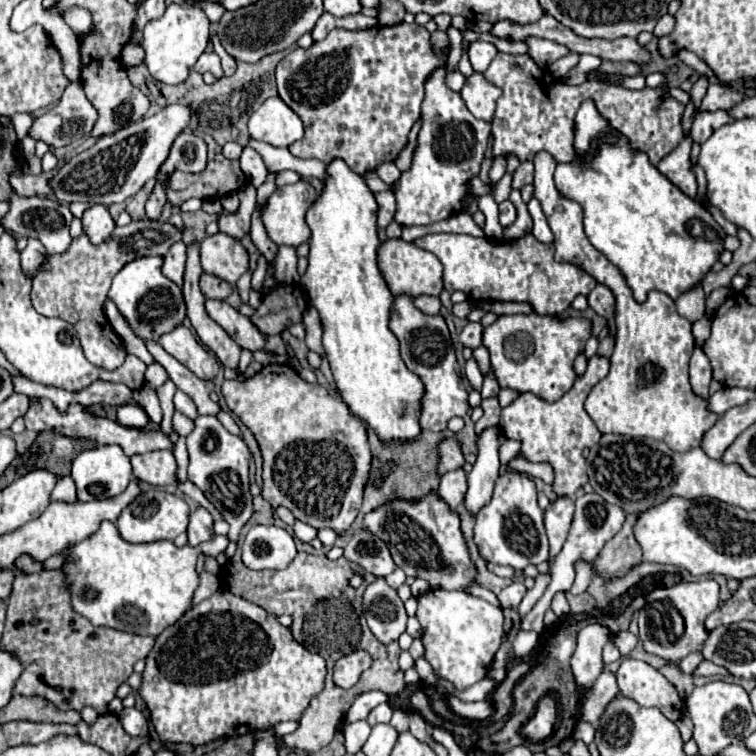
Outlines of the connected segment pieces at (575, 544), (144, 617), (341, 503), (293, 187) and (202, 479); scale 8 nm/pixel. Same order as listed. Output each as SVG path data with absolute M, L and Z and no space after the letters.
M594 492L576 498L576 512L574 512L574 520L572 520L570 534L568 534L562 550L554 556L554 562L552 562L552 566L550 566L550 584L548 584L544 596L536 602L536 606L530 610L530 614L522 618L522 628L524 628L524 630L530 630L530 628L540 628L540 632L544 630L544 622L542 622L542 620L544 620L546 610L550 608L552 596L554 596L556 592L560 592L560 590L568 590L568 588L572 586L572 582L574 582L574 576L576 576L574 564L576 564L578 560L592 562L594 556L598 556L598 552L602 550L602 546L620 532L624 520L626 520L626 514L624 514L622 508L618 508L616 504L606 502L602 496L598 496L598 494L594 494Z
M104 520L90 538L68 548L68 560L62 564L62 572L72 596L72 608L94 626L108 626L140 636L158 636L192 606L190 600L194 596L194 590L198 588L196 560L198 550L192 546L178 548L168 540L148 544L126 542L118 534L116 524Z
M268 364L252 378L240 382L224 380L222 388L228 388L230 410L254 434L260 446L264 458L262 496L272 504L272 508L284 506L296 516L296 520L314 528L330 528L334 532L348 530L360 512L362 492L372 460L364 422L356 418L340 398L330 396L326 388L298 378L296 370L288 364Z
M304 180L282 186L270 194L270 198L260 206L260 220L274 244L296 248L310 238L304 214L314 202L314 196L318 196L316 190Z
M198 416L194 420L194 430L188 434L188 480L194 482L206 498L220 510L224 520L230 524L230 542L238 540L242 526L252 516L252 496L248 482L250 450L240 436L230 434L216 416Z

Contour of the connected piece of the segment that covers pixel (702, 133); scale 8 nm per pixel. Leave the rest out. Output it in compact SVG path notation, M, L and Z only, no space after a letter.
M724 110L698 112L698 114L694 116L694 124L692 124L690 136L692 136L694 142L704 144L704 142L710 138L710 134L712 134L714 130L718 130L720 126L730 124L730 122L734 122L734 118L732 118L728 112L724 112Z

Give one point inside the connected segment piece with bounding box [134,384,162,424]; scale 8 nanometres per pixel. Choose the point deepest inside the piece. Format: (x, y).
(146, 397)

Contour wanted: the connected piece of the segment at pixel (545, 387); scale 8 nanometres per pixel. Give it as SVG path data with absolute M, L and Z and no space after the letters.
M530 314L498 316L494 324L484 328L482 344L490 352L492 374L500 388L516 392L532 392L546 402L560 400L574 384L574 360L584 352L586 340L592 336L592 320L588 318L560 318Z

